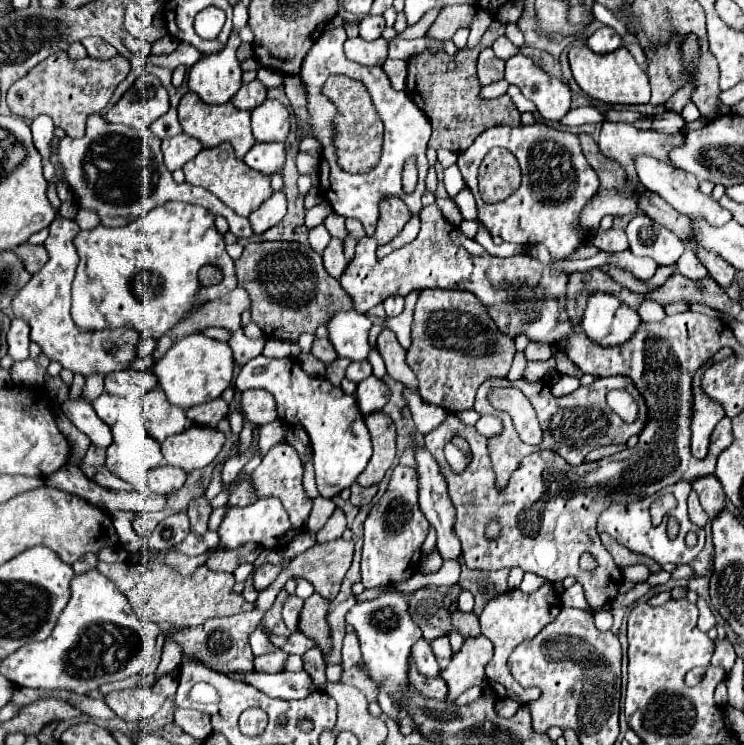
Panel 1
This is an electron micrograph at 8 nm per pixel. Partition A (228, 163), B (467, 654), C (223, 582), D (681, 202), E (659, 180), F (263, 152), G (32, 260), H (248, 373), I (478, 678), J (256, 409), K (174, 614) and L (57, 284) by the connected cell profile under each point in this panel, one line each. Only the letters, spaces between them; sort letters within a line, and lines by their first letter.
A
B I
C K
D E
F
G
H
J
L

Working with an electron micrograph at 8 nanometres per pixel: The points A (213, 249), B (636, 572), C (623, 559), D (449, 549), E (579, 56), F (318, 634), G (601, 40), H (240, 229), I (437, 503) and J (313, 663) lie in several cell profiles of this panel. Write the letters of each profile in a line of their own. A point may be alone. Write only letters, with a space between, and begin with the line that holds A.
A
B
C
D I
E
F
G
H
J

